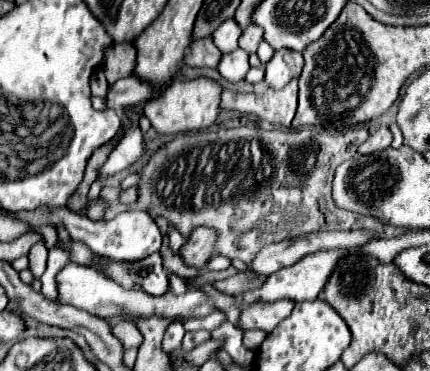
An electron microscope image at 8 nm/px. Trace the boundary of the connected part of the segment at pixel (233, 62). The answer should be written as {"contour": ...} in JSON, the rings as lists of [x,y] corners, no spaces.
{"contour":[[[234,50],[226,56],[222,56],[220,64],[218,64],[218,72],[222,74],[222,78],[226,78],[228,82],[240,82],[244,80],[246,72],[248,72],[248,54],[244,50]]]}

